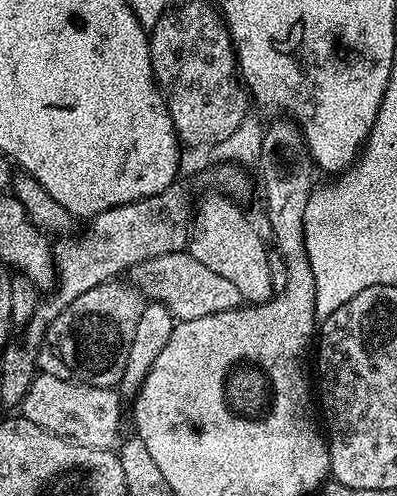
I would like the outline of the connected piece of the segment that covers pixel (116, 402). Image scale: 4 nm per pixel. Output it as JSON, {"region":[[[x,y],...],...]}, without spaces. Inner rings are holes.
{"region":[[[38,372],[35,373],[28,392],[22,397],[20,414],[21,417],[32,420],[32,424],[56,436],[69,438],[71,442],[78,442],[88,448],[109,450],[119,441],[118,428],[122,424],[122,405],[124,402],[117,389],[60,380],[60,376]]]}

